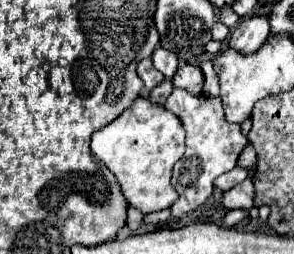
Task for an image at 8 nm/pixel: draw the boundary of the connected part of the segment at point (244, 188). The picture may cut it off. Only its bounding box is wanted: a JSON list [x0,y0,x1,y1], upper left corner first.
[222,177,254,211]

